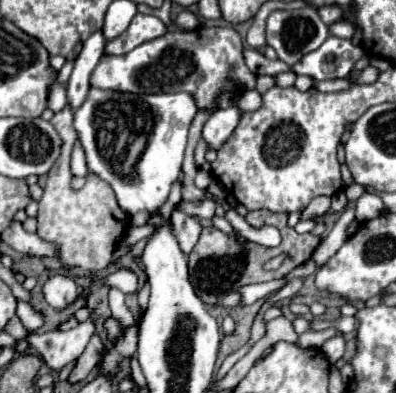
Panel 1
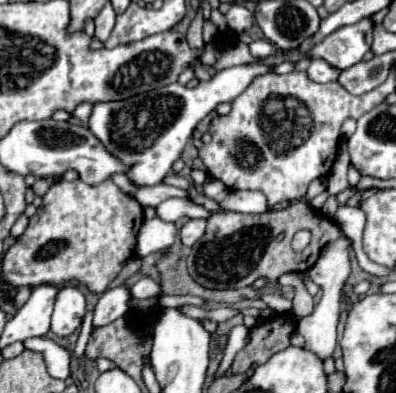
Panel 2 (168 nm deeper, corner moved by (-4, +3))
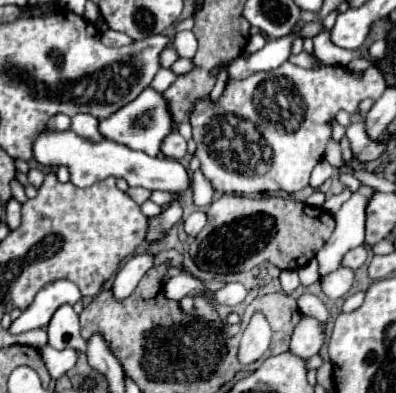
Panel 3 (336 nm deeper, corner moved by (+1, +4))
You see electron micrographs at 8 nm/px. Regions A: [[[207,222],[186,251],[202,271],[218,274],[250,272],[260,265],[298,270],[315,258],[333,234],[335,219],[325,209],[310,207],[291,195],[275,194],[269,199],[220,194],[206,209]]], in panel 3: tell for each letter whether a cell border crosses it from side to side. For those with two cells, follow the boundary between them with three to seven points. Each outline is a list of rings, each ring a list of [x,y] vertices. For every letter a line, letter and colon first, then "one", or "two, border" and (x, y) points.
A: one

